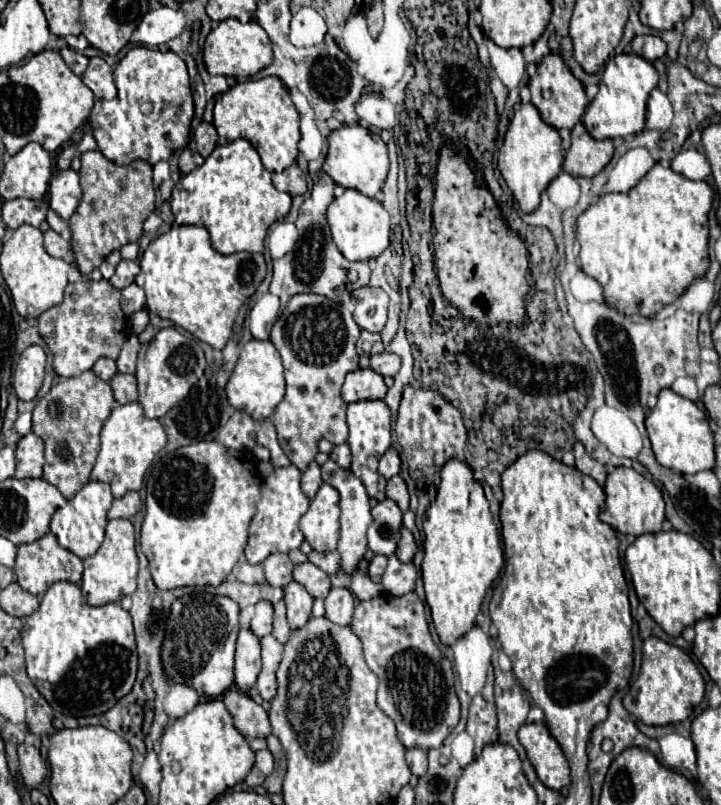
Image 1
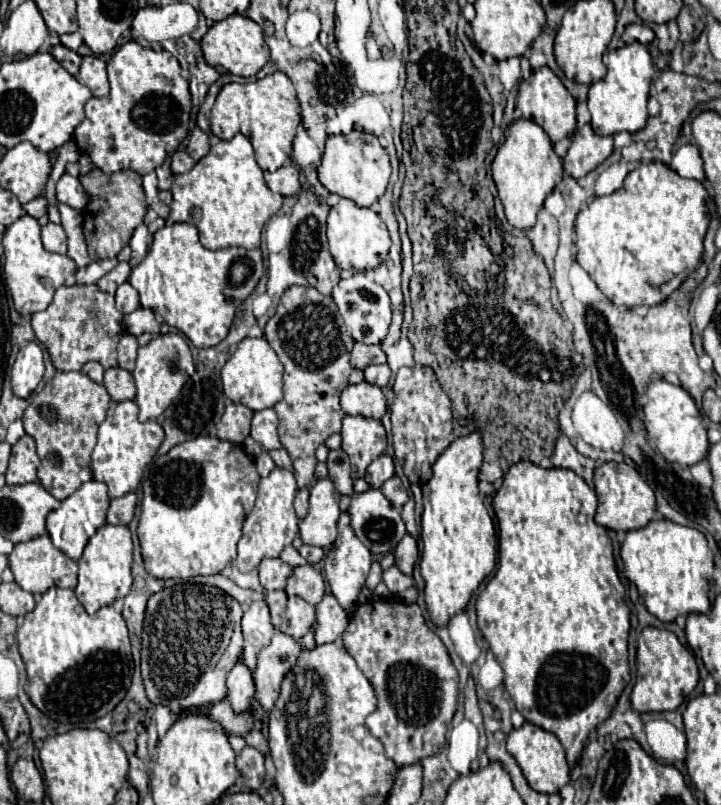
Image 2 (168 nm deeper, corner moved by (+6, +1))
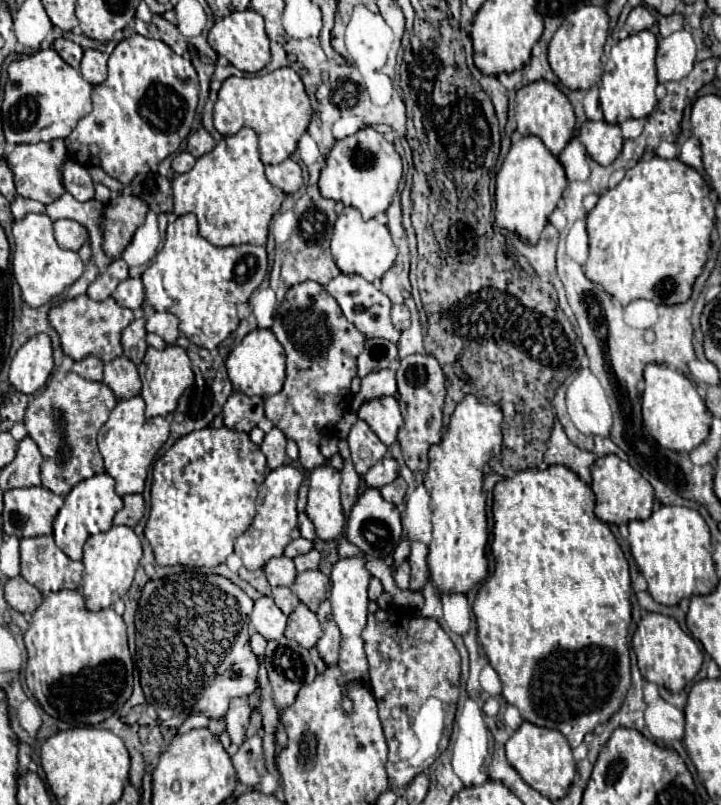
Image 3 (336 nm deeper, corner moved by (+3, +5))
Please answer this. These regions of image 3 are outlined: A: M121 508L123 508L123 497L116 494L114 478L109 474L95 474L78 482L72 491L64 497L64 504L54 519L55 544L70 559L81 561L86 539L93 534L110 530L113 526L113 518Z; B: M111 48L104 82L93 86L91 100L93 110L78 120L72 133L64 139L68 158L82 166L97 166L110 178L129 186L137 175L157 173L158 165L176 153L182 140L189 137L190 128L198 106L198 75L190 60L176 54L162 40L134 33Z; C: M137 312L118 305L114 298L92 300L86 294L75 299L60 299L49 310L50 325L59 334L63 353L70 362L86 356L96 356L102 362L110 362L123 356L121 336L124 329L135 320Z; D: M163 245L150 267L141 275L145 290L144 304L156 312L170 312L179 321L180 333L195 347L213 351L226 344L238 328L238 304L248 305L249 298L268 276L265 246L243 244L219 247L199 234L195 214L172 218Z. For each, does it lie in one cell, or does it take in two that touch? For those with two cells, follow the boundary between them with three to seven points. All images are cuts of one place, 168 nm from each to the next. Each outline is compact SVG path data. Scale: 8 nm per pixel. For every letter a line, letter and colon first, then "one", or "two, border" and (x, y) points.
A: one
B: one
C: one
D: one

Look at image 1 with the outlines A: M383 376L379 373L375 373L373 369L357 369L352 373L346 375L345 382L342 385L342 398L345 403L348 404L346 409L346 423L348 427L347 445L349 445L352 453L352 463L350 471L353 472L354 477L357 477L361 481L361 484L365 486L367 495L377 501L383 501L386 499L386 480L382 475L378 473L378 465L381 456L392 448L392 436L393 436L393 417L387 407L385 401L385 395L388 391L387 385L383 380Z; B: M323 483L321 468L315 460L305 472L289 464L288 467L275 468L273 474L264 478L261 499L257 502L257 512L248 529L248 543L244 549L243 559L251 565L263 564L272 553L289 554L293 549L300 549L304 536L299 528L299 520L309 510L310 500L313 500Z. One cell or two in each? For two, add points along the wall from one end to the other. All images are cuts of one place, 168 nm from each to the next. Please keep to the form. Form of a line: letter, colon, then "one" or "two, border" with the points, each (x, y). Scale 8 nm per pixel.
A: two, border (382, 400), (359, 400), (348, 404)
B: two, border (302, 472), (300, 489), (310, 499)

